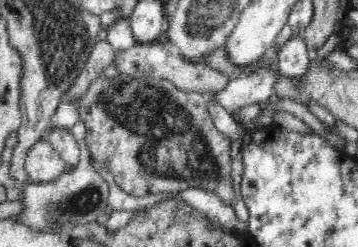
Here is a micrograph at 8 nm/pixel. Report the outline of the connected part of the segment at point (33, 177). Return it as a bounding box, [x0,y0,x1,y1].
[25,140,65,182]

